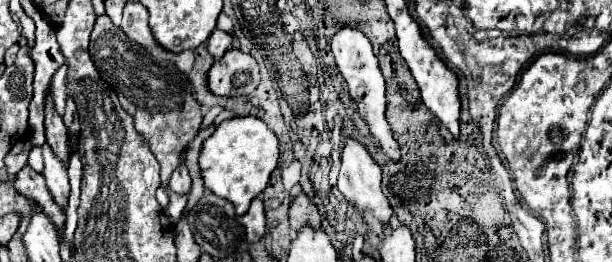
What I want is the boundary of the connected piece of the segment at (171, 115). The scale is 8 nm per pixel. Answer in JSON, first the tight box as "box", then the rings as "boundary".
{"box":[91,16,201,225],"boundary":[[[99,16],[91,34],[91,58],[99,70],[99,74],[115,88],[119,94],[121,106],[133,116],[135,130],[145,136],[155,154],[157,162],[161,164],[161,186],[167,190],[170,203],[165,214],[173,225],[179,222],[185,206],[187,194],[175,194],[169,190],[169,176],[177,168],[181,150],[197,136],[201,128],[201,108],[199,102],[193,98],[193,86],[187,76],[175,68],[165,58],[153,56],[147,48],[131,42],[121,28],[117,28],[109,16]]]}

